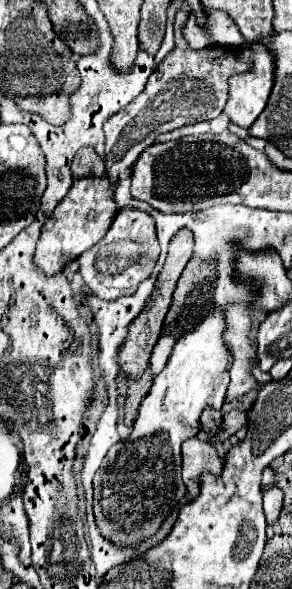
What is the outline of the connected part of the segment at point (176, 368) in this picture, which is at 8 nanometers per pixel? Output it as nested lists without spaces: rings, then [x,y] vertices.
[[[216,309],[210,313],[194,331],[186,333],[180,341],[176,341],[172,355],[168,359],[168,365],[154,377],[154,385],[146,399],[140,405],[138,417],[134,421],[132,433],[128,439],[120,441],[108,451],[108,457],[104,457],[100,469],[94,475],[94,517],[100,525],[100,531],[110,541],[122,545],[122,543],[138,543],[152,533],[158,531],[160,523],[166,519],[166,515],[176,507],[176,503],[184,497],[186,487],[180,473],[180,445],[196,437],[200,431],[200,413],[204,407],[222,409],[226,387],[230,383],[230,365],[232,365],[232,353],[224,341],[226,331],[226,317],[224,309]]]

